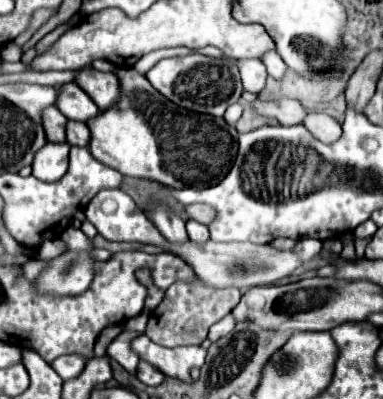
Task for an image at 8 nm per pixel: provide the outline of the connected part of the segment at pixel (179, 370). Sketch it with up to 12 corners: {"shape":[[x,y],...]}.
{"shape":[[146,335],[132,339],[138,357],[166,377],[192,383],[202,347],[162,347]]}

